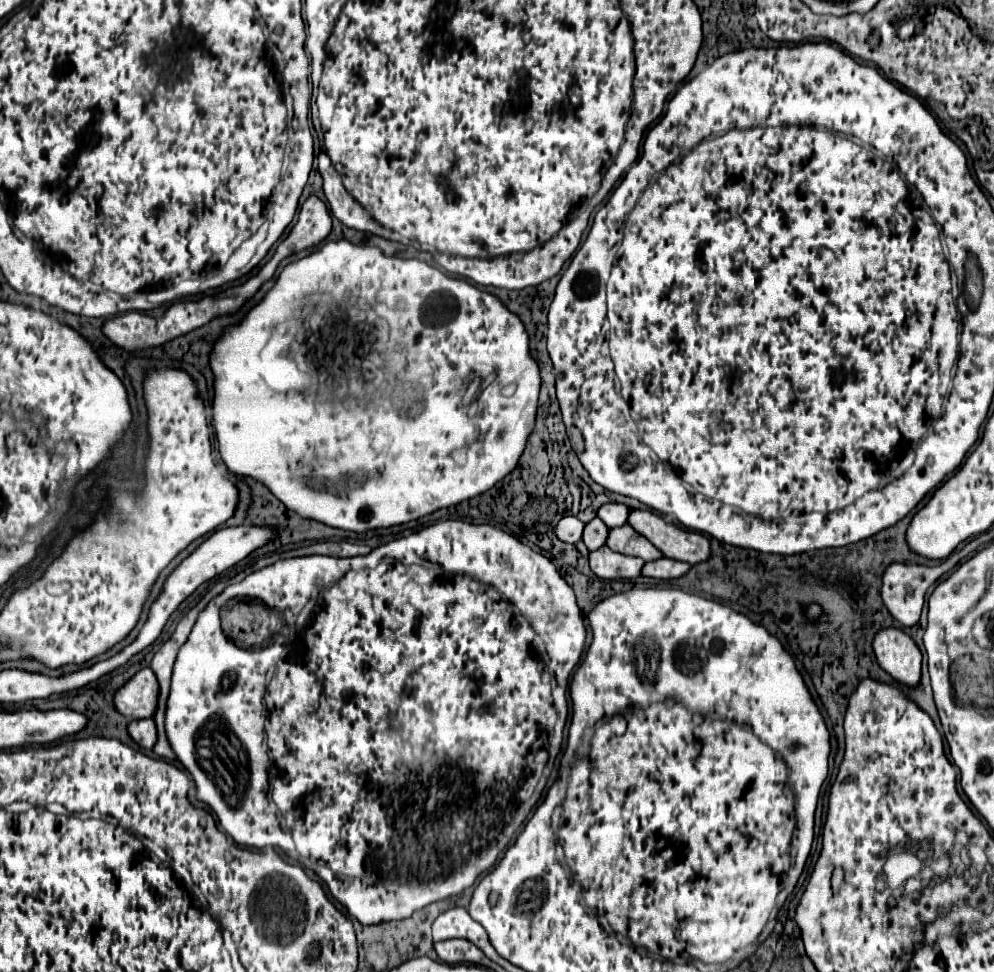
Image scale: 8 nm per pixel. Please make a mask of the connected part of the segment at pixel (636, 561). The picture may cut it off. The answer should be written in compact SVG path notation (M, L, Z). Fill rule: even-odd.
M599 548L589 554L589 566L591 570L603 578L603 580L615 580L615 578L637 578L641 574L641 566L645 562L641 558L625 556L619 552L613 552L611 548Z

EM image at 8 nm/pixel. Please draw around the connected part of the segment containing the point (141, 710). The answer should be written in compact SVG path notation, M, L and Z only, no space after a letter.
M141 668L113 696L113 704L127 720L153 716L153 700L157 700L157 678L151 668Z

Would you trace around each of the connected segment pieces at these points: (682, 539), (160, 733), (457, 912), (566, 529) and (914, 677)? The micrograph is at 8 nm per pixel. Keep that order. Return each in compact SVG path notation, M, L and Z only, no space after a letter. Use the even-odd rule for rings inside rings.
M631 510L627 522L667 558L687 564L697 564L709 558L709 540L703 534L687 532L675 524L669 524L651 510Z
M155 712L153 720L155 720L155 726L157 726L157 742L155 742L155 746L153 746L153 752L155 752L155 754L157 754L159 758L165 758L165 760L173 762L173 760L175 760L175 756L173 756L173 752L171 752L171 748L169 748L167 740L165 740L165 728L163 728L163 718L161 718L161 716L157 718L157 712Z
M451 908L433 922L433 942L447 938L465 938L473 942L473 932L481 930L481 924L477 924L465 908Z
M565 516L559 520L559 524L555 526L555 534L561 542L569 542L575 544L581 540L581 532L583 532L583 522L575 516Z
M899 628L881 630L873 640L879 666L899 684L909 688L921 682L921 652L917 644Z

